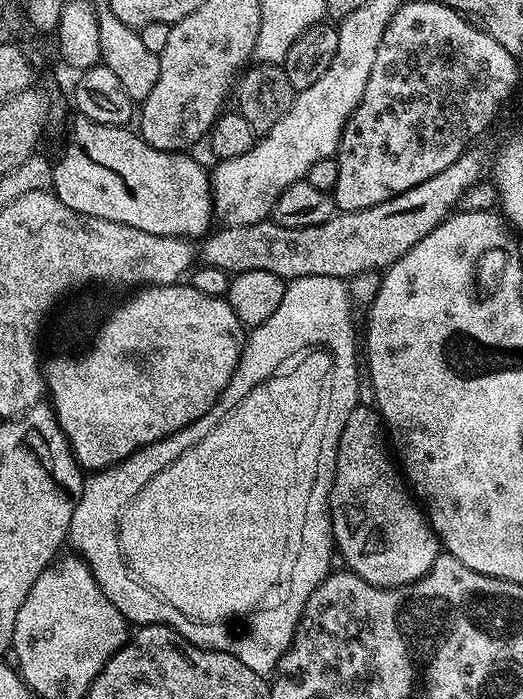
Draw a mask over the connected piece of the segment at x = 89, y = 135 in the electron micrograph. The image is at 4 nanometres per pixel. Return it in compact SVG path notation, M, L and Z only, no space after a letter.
M77 115L75 119L72 129L68 132L68 141L65 142L60 157L55 157L52 165L51 191L56 193L59 200L66 202L70 210L134 226L134 230L146 230L146 234L159 236L200 238L213 227L210 172L207 167L204 169L192 154L167 152L150 146L133 129L131 132L131 127L128 126L96 124L81 115Z

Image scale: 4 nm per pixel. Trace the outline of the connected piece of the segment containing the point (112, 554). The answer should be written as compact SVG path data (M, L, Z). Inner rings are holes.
M311 276L310 278L287 281L282 294L282 303L278 305L278 310L274 310L274 314L270 314L270 318L266 318L266 322L262 322L262 326L251 329L247 333L244 349L238 358L238 366L234 370L230 382L226 382L226 390L222 390L222 394L218 394L214 406L210 406L210 410L206 410L206 414L202 414L202 418L194 418L194 422L190 422L190 426L182 426L182 430L174 430L174 434L170 434L166 438L158 438L154 442L150 442L150 446L142 446L134 454L130 454L114 466L110 466L102 472L93 472L85 479L84 489L74 510L74 518L70 518L67 543L73 544L77 548L73 549L81 560L88 563L88 569L94 574L102 594L106 594L106 598L110 598L110 602L114 602L114 606L118 606L118 610L127 618L129 625L165 624L166 627L182 634L182 638L186 638L194 646L230 654L234 658L238 658L238 662L250 666L250 670L254 670L254 674L265 678L271 677L279 669L280 659L284 657L286 649L292 645L292 639L296 633L298 622L302 618L302 610L306 606L306 602L310 602L310 596L314 594L314 590L318 590L318 586L322 586L322 582L334 568L332 556L334 560L336 539L332 533L330 494L332 493L338 446L340 445L340 436L334 426L328 428L328 436L324 439L324 451L323 455L320 456L319 479L316 479L315 491L312 492L311 500L306 501L306 522L302 524L302 546L298 550L298 558L294 562L294 574L290 574L290 590L286 594L286 598L282 602L278 602L278 606L249 612L239 622L203 624L200 620L191 620L186 614L182 614L182 610L174 610L174 606L170 606L170 602L158 598L158 594L154 594L141 580L137 580L132 575L128 566L122 566L124 555L120 549L120 516L126 505L140 493L142 486L146 486L146 482L150 482L150 478L154 478L154 474L162 474L162 470L166 470L166 466L170 466L170 462L178 462L178 458L182 458L182 454L186 454L186 450L190 450L190 446L203 444L206 434L210 434L210 430L214 430L214 426L218 426L218 422L222 422L222 418L226 418L226 414L230 414L230 410L234 410L234 406L238 406L238 402L242 402L242 398L246 398L246 394L250 394L250 390L254 390L254 386L258 386L277 375L287 365L284 363L295 352L301 351L300 353L303 353L312 343L321 349L331 346L333 352L336 352L335 385L338 386L336 396L340 396L340 392L338 392L340 386L346 386L346 390L350 390L348 386L362 386L362 356L361 353L360 356L356 353L356 324L352 321L352 304L348 301L348 288L344 284L347 283L339 276Z

